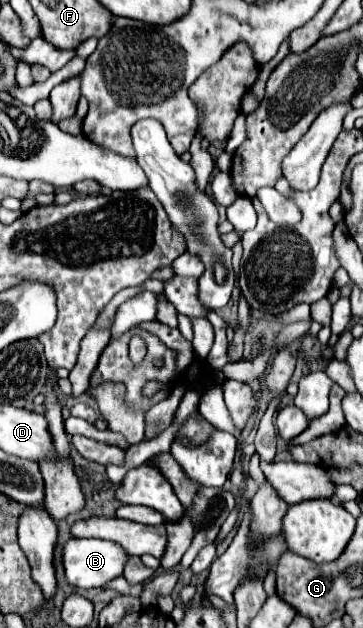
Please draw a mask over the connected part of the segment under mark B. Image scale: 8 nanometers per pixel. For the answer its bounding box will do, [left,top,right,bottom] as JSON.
[63,539,127,589]

